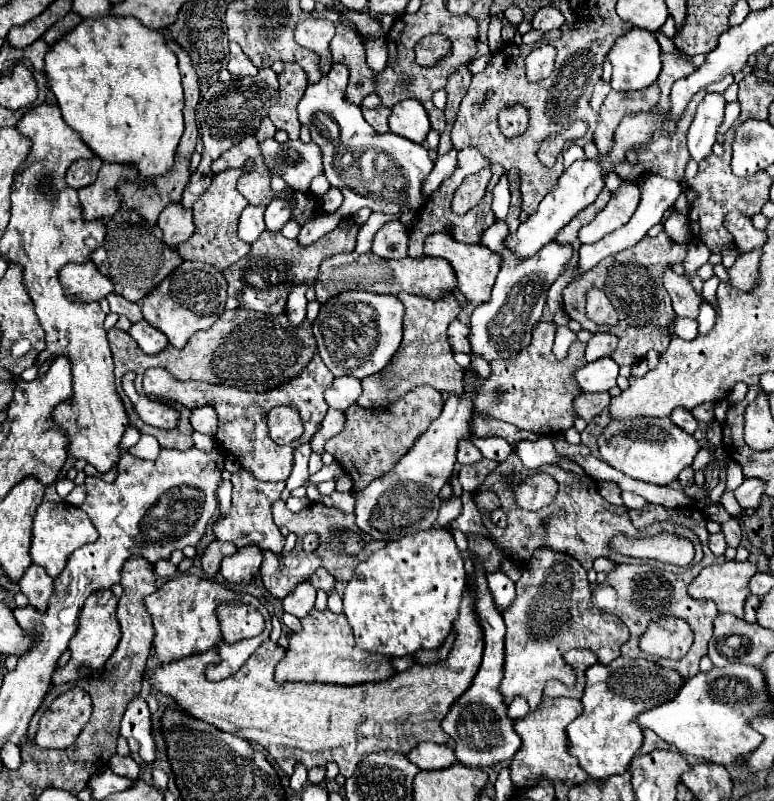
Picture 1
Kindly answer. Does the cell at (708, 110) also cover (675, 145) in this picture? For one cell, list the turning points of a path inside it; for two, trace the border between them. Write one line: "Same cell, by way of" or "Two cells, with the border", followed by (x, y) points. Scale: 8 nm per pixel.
Two cells, with the border (691, 159), (687, 149), (687, 133), (692, 125), (694, 116), (696, 116), (696, 110), (707, 93)

